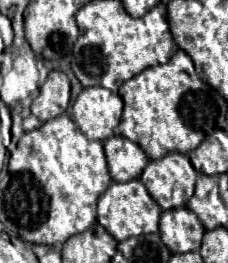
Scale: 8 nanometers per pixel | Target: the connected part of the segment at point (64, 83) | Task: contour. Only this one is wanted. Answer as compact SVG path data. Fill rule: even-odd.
M61 70L49 72L45 84L39 88L39 96L31 104L31 114L41 122L47 122L63 114L69 106L69 78Z

